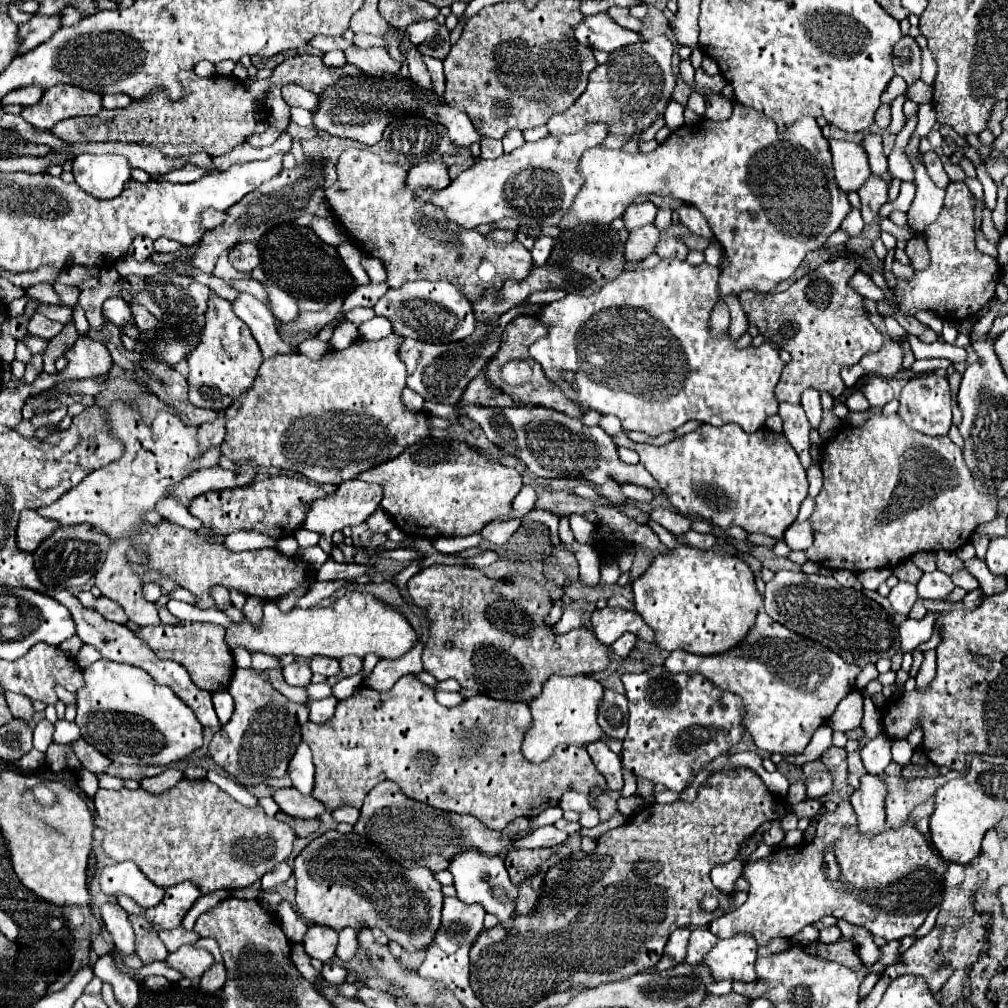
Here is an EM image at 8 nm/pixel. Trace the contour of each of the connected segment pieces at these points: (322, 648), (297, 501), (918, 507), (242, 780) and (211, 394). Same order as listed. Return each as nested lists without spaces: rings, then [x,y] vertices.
[[[352,590],[340,600],[336,600],[330,608],[294,608],[290,612],[282,612],[274,602],[264,604],[264,620],[260,628],[254,628],[248,620],[242,624],[232,624],[226,630],[226,642],[230,648],[244,646],[248,650],[258,650],[272,656],[294,654],[294,656],[358,656],[376,654],[378,658],[396,660],[414,648],[418,636],[410,622],[390,604],[382,602],[374,594]]]
[[[272,476],[262,482],[242,486],[242,488],[202,494],[192,500],[190,512],[196,518],[200,518],[204,528],[212,530],[216,536],[232,534],[236,530],[256,530],[272,538],[284,538],[284,536],[294,534],[302,526],[306,518],[308,502],[324,498],[324,496],[326,492],[318,484],[304,482],[300,478]]]
[[[874,414],[866,420],[864,426],[858,426],[858,428],[852,428],[852,426],[844,426],[830,442],[824,444],[824,456],[822,456],[822,474],[824,474],[824,486],[820,490],[820,494],[816,496],[816,504],[814,504],[814,514],[812,514],[812,524],[814,524],[814,544],[806,550],[808,558],[824,568],[830,568],[830,570],[840,570],[840,568],[846,568],[846,570],[852,570],[852,572],[864,572],[864,570],[874,570],[874,568],[894,568],[898,566],[900,562],[908,560],[912,554],[916,552],[938,552],[938,550],[948,550],[948,552],[954,552],[958,548],[964,546],[964,542],[970,540],[972,532],[984,524],[984,522],[990,522],[996,518],[996,502],[992,496],[986,496],[986,494],[980,494],[976,488],[974,488],[974,478],[968,470],[968,466],[964,464],[964,458],[962,458],[962,448],[958,448],[948,436],[926,436],[922,432],[916,432],[912,430],[910,426],[906,426],[898,414],[892,414],[892,416],[882,416],[882,414]]]
[[[236,668],[228,692],[234,696],[236,710],[228,724],[212,738],[208,754],[240,786],[264,784],[268,778],[282,778],[288,762],[300,744],[300,726],[308,720],[308,706],[286,700],[272,684],[252,668]]]
[[[212,294],[206,312],[206,326],[200,334],[198,346],[188,356],[188,364],[190,402],[200,408],[226,410],[254,384],[254,378],[262,364],[262,354],[258,350],[256,340],[250,334],[250,328],[234,314],[232,304],[228,300]]]

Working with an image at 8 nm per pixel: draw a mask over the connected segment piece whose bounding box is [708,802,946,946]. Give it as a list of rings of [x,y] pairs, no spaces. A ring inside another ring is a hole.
[[[840,802],[836,812],[826,812],[826,814],[818,820],[818,824],[816,824],[816,838],[814,838],[808,846],[804,846],[804,848],[802,848],[802,846],[778,848],[778,850],[772,852],[768,858],[758,860],[758,862],[752,862],[752,864],[746,864],[742,874],[744,874],[746,880],[750,882],[748,900],[746,900],[740,908],[736,908],[734,912],[728,912],[728,914],[720,916],[718,920],[710,922],[710,924],[708,924],[708,930],[710,930],[714,936],[718,936],[718,938],[732,938],[732,936],[738,934],[738,932],[744,932],[744,934],[750,934],[760,946],[766,946],[772,938],[792,938],[792,936],[796,936],[804,926],[814,924],[814,922],[818,922],[818,920],[824,918],[824,916],[834,916],[834,918],[846,920],[846,922],[850,922],[850,924],[864,926],[864,928],[870,930],[874,936],[882,936],[884,940],[902,940],[904,936],[912,936],[912,934],[924,924],[924,920],[926,920],[928,912],[932,910],[932,906],[938,904],[938,900],[940,900],[940,896],[942,896],[942,890],[944,890],[944,872],[946,872],[944,860],[928,846],[924,834],[920,834],[912,824],[904,824],[904,826],[898,828],[898,830],[884,830],[884,832],[878,834],[878,836],[862,836],[862,834],[858,834],[858,830],[856,830],[856,814],[854,814],[850,802]],[[826,852],[832,852],[832,854],[836,856],[838,876],[836,876],[836,874],[834,874],[834,876],[830,874],[830,868],[828,868],[826,860],[824,860],[824,854],[826,854]]]

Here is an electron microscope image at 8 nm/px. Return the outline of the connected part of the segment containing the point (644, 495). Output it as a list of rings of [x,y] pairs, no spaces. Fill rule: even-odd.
[[[620,484],[620,490],[622,490],[622,494],[626,496],[626,498],[632,498],[632,500],[636,500],[636,502],[644,502],[644,504],[648,504],[648,502],[652,502],[654,500],[654,494],[652,494],[652,490],[646,490],[644,486],[634,486],[634,484]]]

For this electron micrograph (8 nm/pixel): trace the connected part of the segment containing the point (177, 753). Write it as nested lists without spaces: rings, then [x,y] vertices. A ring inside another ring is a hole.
[[[100,658],[84,670],[84,680],[84,688],[76,694],[76,724],[80,726],[82,738],[110,760],[134,766],[168,766],[172,762],[184,760],[188,754],[202,746],[202,724],[194,716],[194,712],[168,686],[154,682],[154,678],[146,670]]]

